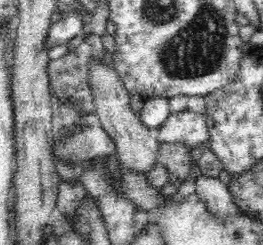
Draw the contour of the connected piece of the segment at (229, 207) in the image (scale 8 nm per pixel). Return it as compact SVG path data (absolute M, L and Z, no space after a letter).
M199 175L196 178L195 193L217 218L226 218L227 215L234 214L235 211L242 212L231 200L231 194L226 183L222 183L218 177Z

